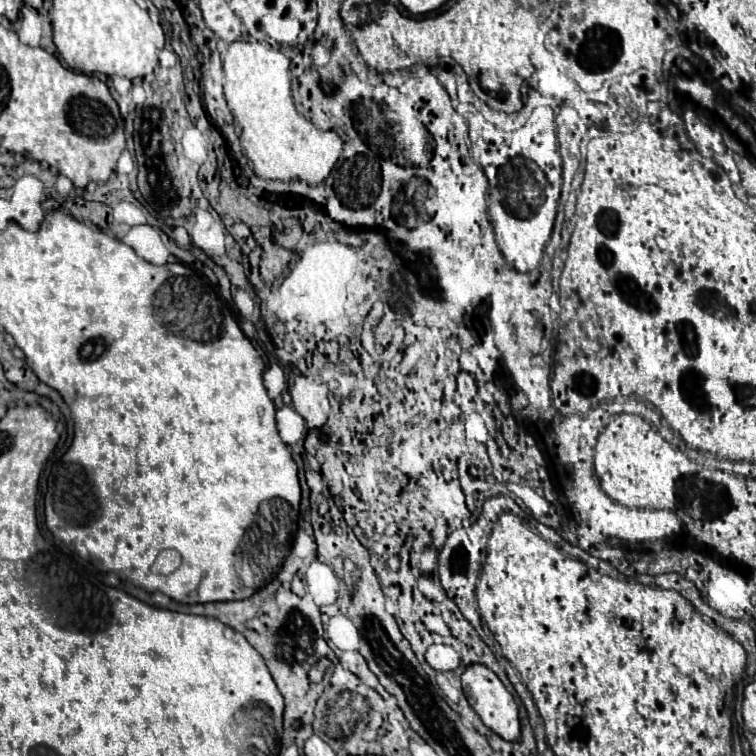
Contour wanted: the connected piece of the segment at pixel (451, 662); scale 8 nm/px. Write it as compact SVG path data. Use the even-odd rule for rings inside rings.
M434 644L426 652L426 662L438 672L448 672L448 670L456 670L460 666L460 654L452 646Z

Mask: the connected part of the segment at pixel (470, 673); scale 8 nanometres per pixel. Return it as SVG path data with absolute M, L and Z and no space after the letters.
M472 664L462 674L462 690L464 690L464 696L466 696L468 704L480 716L480 720L484 722L486 728L490 728L494 734L498 734L506 742L518 742L520 740L520 720L518 720L516 700L504 688L504 684L498 680L498 676L494 672L490 672L482 664Z

